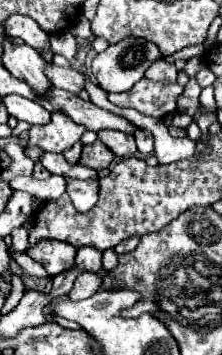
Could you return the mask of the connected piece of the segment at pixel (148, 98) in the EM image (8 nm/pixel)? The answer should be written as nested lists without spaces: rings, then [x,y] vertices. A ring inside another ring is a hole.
[[[143,77],[133,91],[125,95],[111,93],[109,101],[119,107],[133,107],[143,115],[165,119],[169,113],[177,111],[177,99],[181,93],[183,87],[179,83],[157,83]]]

